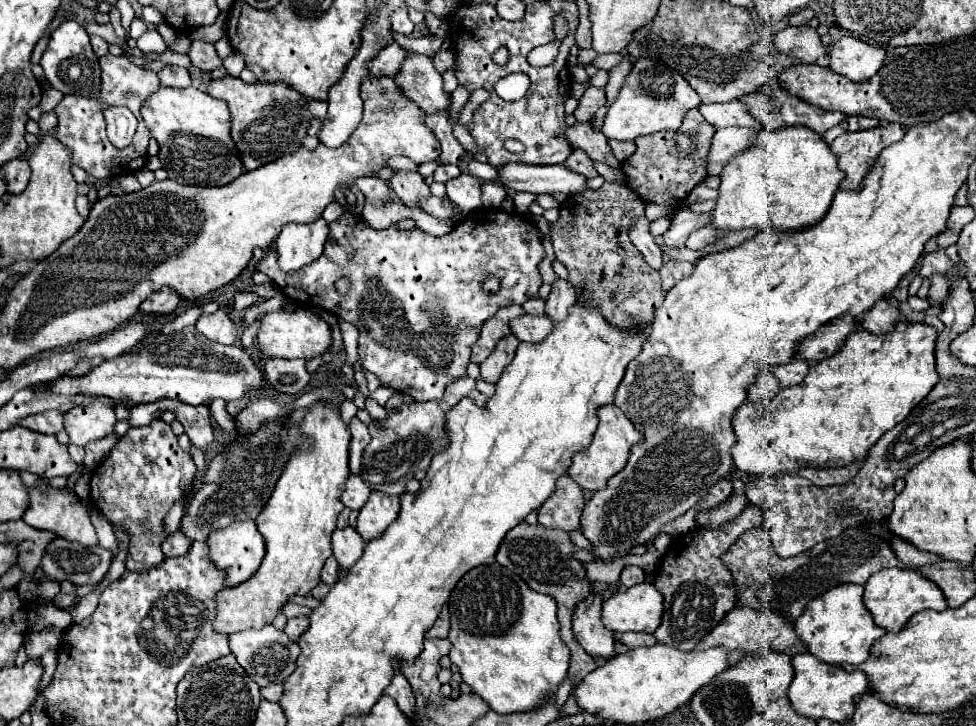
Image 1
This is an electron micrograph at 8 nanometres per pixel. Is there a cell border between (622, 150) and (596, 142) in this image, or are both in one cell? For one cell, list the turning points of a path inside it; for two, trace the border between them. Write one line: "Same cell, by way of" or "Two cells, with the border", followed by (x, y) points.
Two cells, with the border (609, 140), (608, 143), (612, 148), (614, 157), (616, 157), (616, 159), (621, 164)

